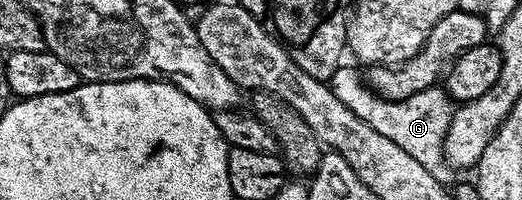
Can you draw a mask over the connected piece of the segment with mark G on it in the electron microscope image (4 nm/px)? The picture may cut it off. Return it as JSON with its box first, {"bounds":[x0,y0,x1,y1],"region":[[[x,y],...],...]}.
{"bounds":[329,65,455,184],"region":[[[348,65],[337,68],[335,75],[332,76],[329,86],[340,101],[359,117],[367,125],[373,127],[378,133],[382,134],[410,156],[417,159],[418,163],[443,184],[450,184],[455,176],[454,170],[445,160],[445,139],[449,130],[450,123],[453,121],[455,110],[452,98],[448,92],[441,87],[431,86],[407,99],[401,101],[389,101],[373,91],[372,88],[365,86],[360,75]]]}

